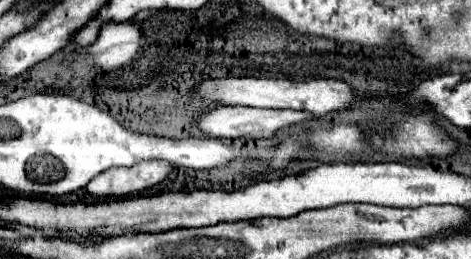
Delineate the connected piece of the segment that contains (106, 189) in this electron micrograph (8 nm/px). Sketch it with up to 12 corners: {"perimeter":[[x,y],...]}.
{"perimeter":[[172,163],[114,167],[86,185],[94,197],[126,197],[158,185]]}

